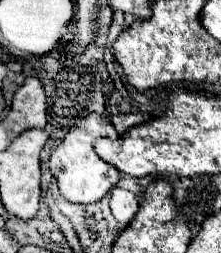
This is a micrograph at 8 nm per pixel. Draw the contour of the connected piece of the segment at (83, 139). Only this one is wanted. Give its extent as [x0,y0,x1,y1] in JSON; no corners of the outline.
[50,113,120,203]

